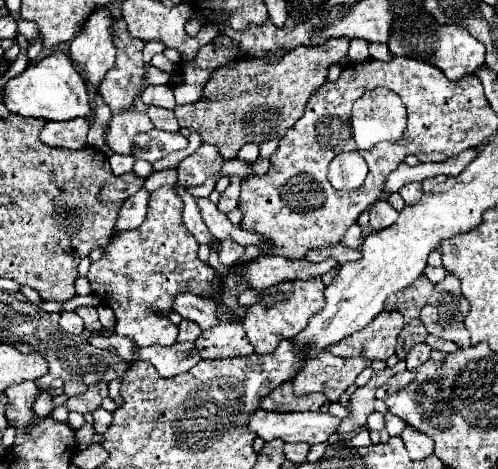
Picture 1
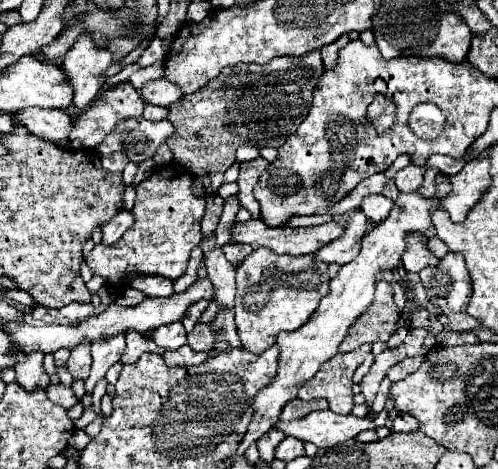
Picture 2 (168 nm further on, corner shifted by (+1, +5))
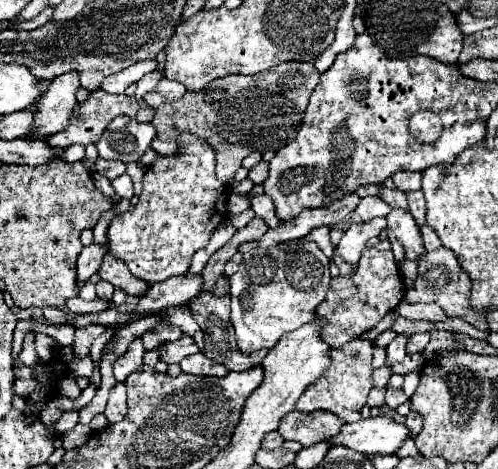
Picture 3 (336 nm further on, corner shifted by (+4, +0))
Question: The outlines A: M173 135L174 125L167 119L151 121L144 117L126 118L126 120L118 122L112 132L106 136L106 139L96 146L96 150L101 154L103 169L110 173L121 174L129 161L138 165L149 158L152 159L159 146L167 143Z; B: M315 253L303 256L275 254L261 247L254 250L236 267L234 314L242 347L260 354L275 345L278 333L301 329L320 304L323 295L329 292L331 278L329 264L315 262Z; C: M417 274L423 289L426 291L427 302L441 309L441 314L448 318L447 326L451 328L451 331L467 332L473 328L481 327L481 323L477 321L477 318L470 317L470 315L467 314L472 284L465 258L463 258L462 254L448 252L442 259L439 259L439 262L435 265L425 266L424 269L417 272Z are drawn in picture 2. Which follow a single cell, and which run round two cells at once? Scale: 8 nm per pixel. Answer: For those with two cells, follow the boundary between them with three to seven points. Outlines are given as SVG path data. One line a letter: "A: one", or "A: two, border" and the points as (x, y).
A: two, border (101, 157), (121, 151), (129, 160)
B: one
C: one

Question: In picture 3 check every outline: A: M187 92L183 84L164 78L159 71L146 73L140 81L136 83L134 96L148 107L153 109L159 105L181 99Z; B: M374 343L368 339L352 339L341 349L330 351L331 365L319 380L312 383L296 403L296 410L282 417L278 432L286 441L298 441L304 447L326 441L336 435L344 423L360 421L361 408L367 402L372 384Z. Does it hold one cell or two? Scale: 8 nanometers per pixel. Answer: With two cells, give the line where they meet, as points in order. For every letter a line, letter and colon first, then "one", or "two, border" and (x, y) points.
A: two, border (163, 77), (151, 89), (141, 100)
B: two, border (296, 410), (307, 413), (316, 409), (328, 410), (336, 414), (344, 422)

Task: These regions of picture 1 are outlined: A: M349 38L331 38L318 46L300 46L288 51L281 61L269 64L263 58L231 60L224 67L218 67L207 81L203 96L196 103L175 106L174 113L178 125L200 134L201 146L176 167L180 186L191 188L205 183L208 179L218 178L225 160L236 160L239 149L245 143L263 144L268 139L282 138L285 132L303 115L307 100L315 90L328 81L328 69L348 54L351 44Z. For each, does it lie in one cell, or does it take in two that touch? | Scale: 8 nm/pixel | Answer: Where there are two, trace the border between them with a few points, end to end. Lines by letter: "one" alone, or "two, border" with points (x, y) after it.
A: two, border (202, 142), (214, 144), (218, 148), (218, 152), (226, 159)

